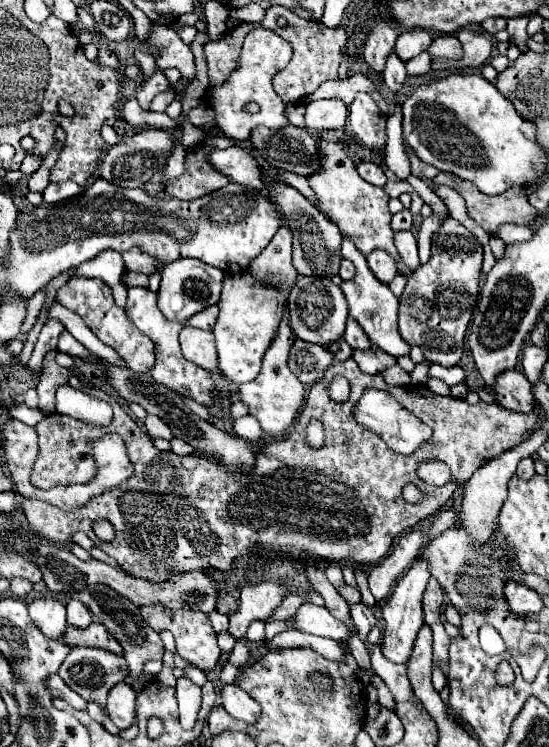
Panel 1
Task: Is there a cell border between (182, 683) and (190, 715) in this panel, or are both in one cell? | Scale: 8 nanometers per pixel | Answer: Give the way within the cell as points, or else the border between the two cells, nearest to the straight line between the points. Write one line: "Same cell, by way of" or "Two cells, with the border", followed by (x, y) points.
Same cell, by way of (189, 699)

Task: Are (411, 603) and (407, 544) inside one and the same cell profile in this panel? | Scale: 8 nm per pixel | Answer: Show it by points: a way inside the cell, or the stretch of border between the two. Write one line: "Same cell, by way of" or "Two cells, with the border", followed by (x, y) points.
Two cells, with the border (380, 604), (390, 595), (398, 579), (421, 556)

